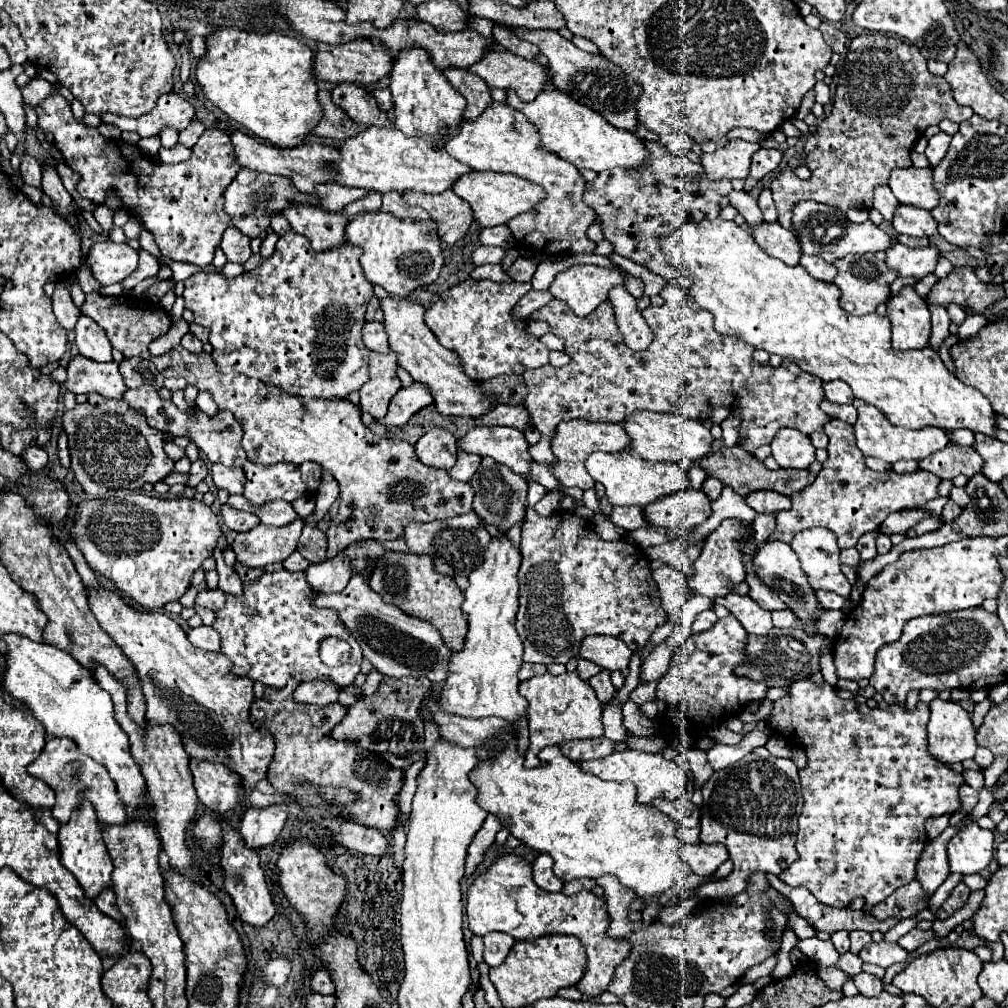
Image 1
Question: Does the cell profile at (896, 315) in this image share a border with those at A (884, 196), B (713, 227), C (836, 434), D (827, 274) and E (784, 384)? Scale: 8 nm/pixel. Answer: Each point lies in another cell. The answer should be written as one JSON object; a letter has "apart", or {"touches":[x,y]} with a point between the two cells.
{"A":"apart","B":{"touches":[891,339]},"C":"apart","D":"apart","E":"apart"}

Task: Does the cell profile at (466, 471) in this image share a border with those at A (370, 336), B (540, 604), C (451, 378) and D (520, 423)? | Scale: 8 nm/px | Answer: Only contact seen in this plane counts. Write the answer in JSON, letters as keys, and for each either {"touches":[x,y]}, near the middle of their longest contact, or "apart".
{"A":"apart","B":"apart","C":"apart","D":"apart"}

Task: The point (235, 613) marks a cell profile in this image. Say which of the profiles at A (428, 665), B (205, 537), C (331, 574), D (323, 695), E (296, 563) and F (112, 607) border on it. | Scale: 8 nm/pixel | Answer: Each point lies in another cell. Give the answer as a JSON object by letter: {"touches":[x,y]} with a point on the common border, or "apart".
{"A":{"touches":[338,620]},"B":"apart","C":{"touches":[308,582]},"D":{"touches":[321,679]},"E":{"touches":[293,571]},"F":{"touches":[232,671]}}

